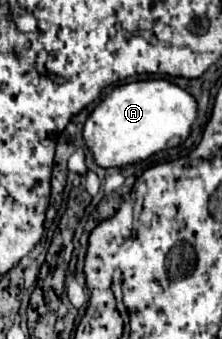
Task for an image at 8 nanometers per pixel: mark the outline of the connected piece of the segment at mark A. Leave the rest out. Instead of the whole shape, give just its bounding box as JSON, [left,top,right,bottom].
[84,78,196,168]

